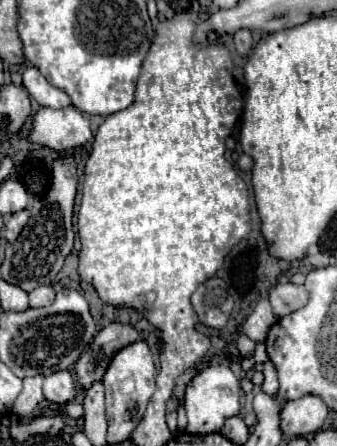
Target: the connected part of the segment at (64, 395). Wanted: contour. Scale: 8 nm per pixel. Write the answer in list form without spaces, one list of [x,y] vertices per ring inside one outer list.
[[[69,370],[53,372],[45,378],[45,398],[55,404],[67,404],[77,394],[75,374]]]

